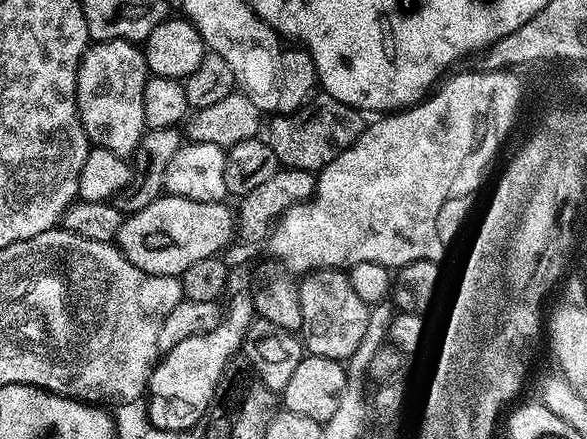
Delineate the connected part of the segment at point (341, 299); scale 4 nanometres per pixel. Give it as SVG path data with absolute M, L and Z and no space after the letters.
M323 269L303 274L298 283L298 296L303 348L316 357L339 361L351 359L360 341L364 341L364 329L368 329L371 308L360 301L356 291L352 289L349 274L342 269Z

